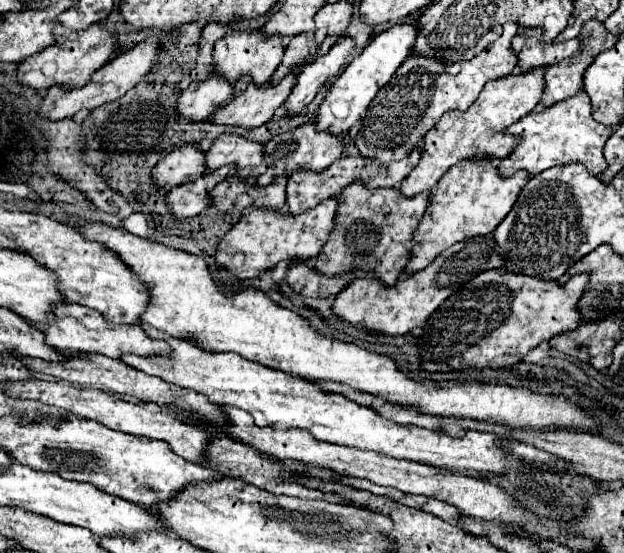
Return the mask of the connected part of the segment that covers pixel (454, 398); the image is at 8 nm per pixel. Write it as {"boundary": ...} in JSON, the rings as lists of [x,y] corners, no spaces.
{"boundary":[[[18,200],[18,208],[24,212],[42,214],[54,218],[56,222],[74,226],[82,238],[104,244],[108,250],[114,250],[130,270],[138,274],[138,280],[150,290],[150,302],[142,320],[150,326],[168,332],[178,338],[186,338],[196,346],[210,352],[236,352],[246,360],[258,362],[262,366],[282,370],[292,376],[304,378],[320,378],[332,380],[340,384],[348,384],[358,390],[370,390],[370,394],[398,402],[418,406],[422,412],[440,414],[440,416],[456,416],[456,418],[476,418],[486,422],[502,422],[512,428],[540,428],[540,430],[594,430],[592,416],[584,414],[578,406],[568,402],[564,396],[542,396],[534,394],[526,388],[512,386],[494,386],[494,384],[452,384],[444,390],[430,390],[422,382],[408,380],[404,372],[400,372],[392,358],[368,352],[356,344],[330,340],[314,332],[304,318],[296,312],[276,306],[266,294],[256,288],[246,288],[238,294],[228,296],[218,290],[206,262],[184,250],[176,250],[158,242],[150,242],[146,238],[138,238],[122,228],[112,228],[102,222],[86,220],[70,216],[58,206],[42,200]]]}

